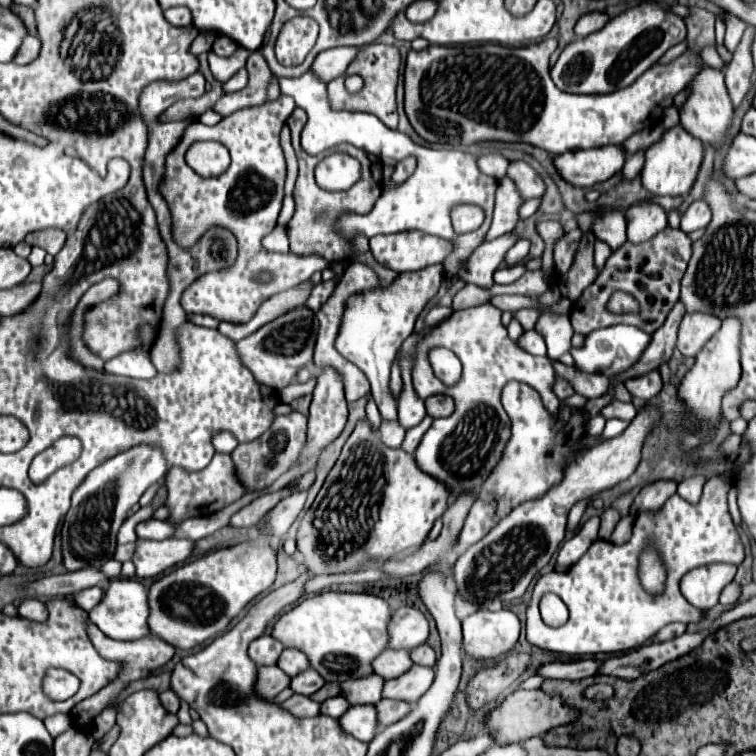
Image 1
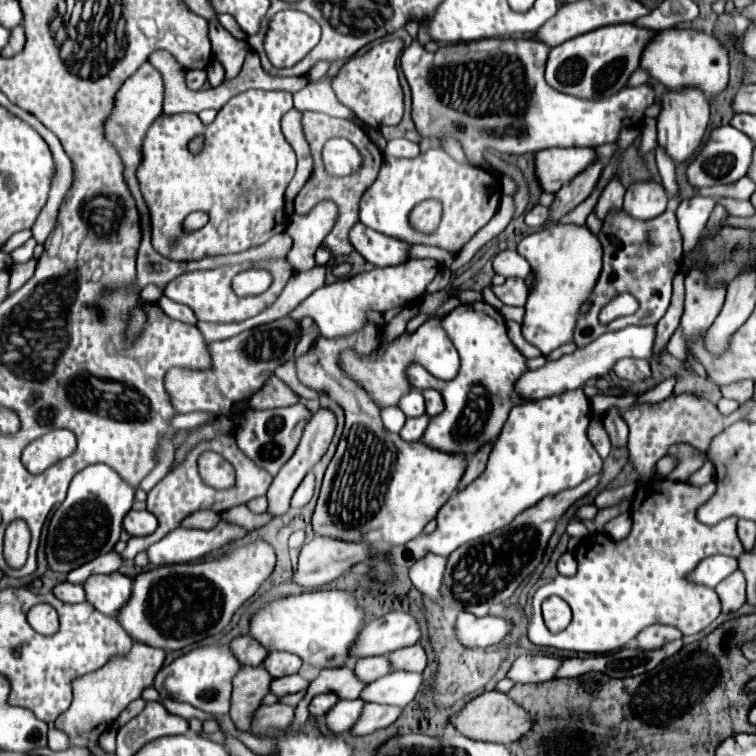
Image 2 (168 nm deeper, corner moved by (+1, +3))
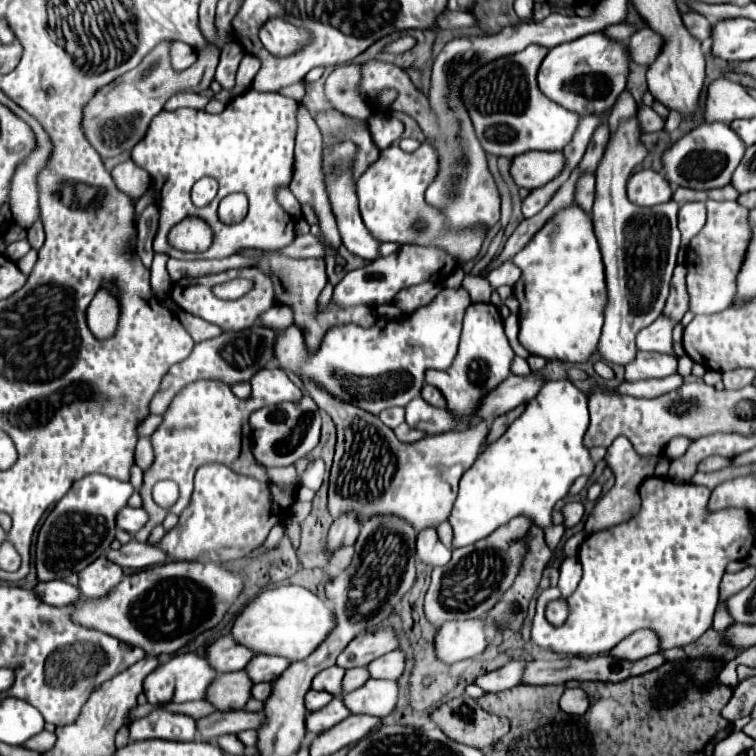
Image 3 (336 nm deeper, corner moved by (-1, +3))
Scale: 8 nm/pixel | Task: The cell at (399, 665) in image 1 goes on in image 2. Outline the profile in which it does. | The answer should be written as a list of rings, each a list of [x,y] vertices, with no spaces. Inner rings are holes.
[[[364,657],[364,659],[358,659],[356,667],[354,667],[356,677],[360,677],[360,681],[364,681],[364,683],[372,683],[390,671],[392,671],[392,667],[386,657]]]

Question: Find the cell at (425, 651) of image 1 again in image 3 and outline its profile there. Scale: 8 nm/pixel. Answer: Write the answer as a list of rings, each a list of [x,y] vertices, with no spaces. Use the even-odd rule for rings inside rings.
[[[400,649],[390,651],[390,653],[374,659],[368,665],[370,675],[374,679],[400,679],[404,673],[404,667],[406,667],[406,655]]]

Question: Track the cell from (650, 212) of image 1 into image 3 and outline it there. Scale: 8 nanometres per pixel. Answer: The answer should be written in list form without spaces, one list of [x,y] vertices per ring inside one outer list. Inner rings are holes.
[[[642,169],[628,179],[628,199],[640,207],[654,207],[670,201],[672,189],[660,173]]]

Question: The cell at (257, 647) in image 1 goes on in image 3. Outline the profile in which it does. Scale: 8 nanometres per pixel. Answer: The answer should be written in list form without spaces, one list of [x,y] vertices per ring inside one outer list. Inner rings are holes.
[[[224,635],[216,639],[206,651],[206,657],[210,659],[210,663],[214,663],[214,669],[218,669],[220,673],[244,669],[254,655],[256,653],[252,649],[234,641],[232,635]]]

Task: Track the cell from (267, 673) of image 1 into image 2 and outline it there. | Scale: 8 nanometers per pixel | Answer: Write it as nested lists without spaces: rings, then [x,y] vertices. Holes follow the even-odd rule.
[[[258,665],[258,667],[242,667],[240,673],[232,679],[232,721],[240,731],[250,729],[250,719],[252,713],[260,707],[262,697],[268,693],[272,677],[268,671]]]

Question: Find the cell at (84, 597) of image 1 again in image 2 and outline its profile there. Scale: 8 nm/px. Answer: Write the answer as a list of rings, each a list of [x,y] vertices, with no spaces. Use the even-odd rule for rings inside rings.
[[[68,581],[58,583],[58,585],[52,589],[52,593],[54,593],[60,601],[64,601],[64,603],[82,603],[82,601],[86,599],[86,593],[84,593],[82,585],[72,585],[72,583],[68,583]]]

